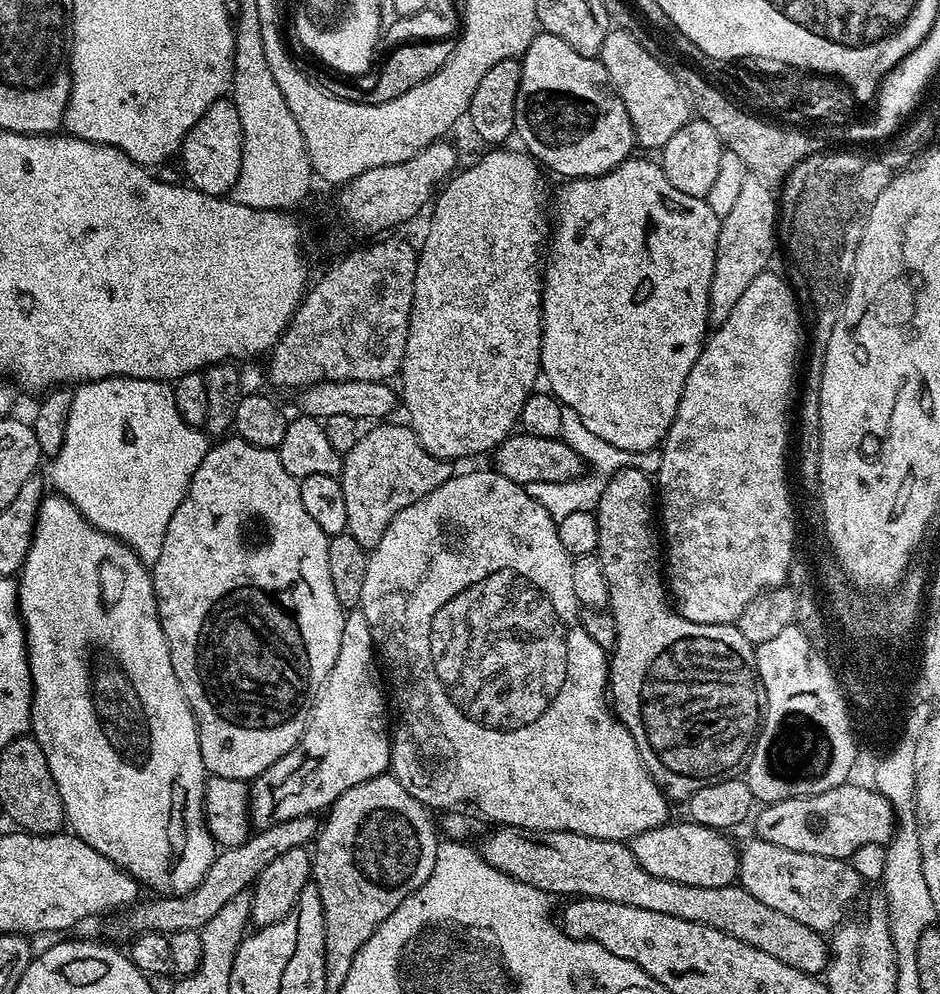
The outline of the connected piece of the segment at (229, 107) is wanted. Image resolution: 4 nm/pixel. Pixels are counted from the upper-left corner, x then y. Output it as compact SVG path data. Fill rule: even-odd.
M228 98L215 100L206 114L194 122L180 144L178 160L184 163L183 171L188 171L187 183L207 196L227 197L238 182L238 174L242 170L243 141L242 122L235 104Z

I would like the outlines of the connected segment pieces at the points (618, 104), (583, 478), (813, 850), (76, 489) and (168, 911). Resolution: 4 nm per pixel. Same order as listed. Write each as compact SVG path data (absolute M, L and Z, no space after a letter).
M541 31L530 42L520 65L522 82L518 82L518 98L514 106L515 135L518 140L520 136L528 155L540 161L549 173L557 172L560 178L601 176L633 155L632 148L637 147L637 142L630 114L626 114L626 106L599 58L578 54L578 50L570 50L562 38Z
M565 408L562 410L562 430L560 436L580 457L584 459L585 465L590 469L587 474L581 474L575 480L566 482L534 482L527 485L530 498L534 498L557 521L574 514L574 510L586 510L591 512L598 506L602 498L602 490L608 483L608 477L613 476L619 468L633 468L642 470L649 474L659 473L662 466L662 454L660 448L651 448L649 452L631 452L630 450L618 450L618 446L610 446L610 442L605 442L603 438L598 438L598 434L593 434L582 418L574 414L574 410Z
M849 782L834 786L834 790L826 790L822 794L765 804L754 816L755 835L766 842L774 842L774 846L786 846L786 850L839 860L848 860L854 850L862 846L887 845L896 832L896 811L882 793L868 788Z
M111 376L105 380L90 380L81 383L72 394L72 405L66 422L66 438L62 442L62 450L51 461L52 484L56 487L53 489L59 495L65 496L98 530L115 536L117 540L124 541L148 566L155 564L158 554L162 554L166 526L170 526L170 518L174 518L174 510L178 510L178 506L194 478L194 470L198 470L202 458L206 458L210 447L209 437L199 427L187 424L182 418L182 414L178 414L178 406L174 402L172 389L171 383L162 380L143 380L130 376Z
M315 815L303 816L302 818L290 818L286 822L278 822L269 828L261 828L253 831L242 846L234 846L217 851L210 870L206 870L206 878L198 882L194 890L190 890L184 896L160 896L152 898L156 900L143 899L127 909L123 913L124 928L131 934L141 932L159 932L167 937L172 936L178 930L194 930L199 932L234 894L251 889L257 878L274 862L274 858L286 854L286 850L303 848L311 845L316 837L320 835L321 821Z

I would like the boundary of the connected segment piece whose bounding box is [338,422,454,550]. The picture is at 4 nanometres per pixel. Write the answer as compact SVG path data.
M380 422L369 427L372 429L359 437L341 461L338 479L346 501L347 531L365 550L375 548L386 526L406 506L418 502L454 474L453 465L431 456L407 423L392 423Z

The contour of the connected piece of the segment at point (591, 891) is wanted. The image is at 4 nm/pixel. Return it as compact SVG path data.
M500 826L492 831L496 832L490 833L489 836L485 838L484 845L479 845L478 848L484 860L490 862L490 866L502 870L502 874L510 874L510 878L514 878L518 882L526 882L530 886L534 886L543 892L555 894L557 897L559 897L558 895L564 896L563 898L587 898L589 900L618 902L626 906L638 906L642 910L654 910L658 914L670 914L670 918L682 918L686 922L698 922L702 926L710 926L714 930L722 930L722 934L730 934L730 938L738 938L742 943L754 946L758 950L764 951L765 954L770 954L770 958L778 958L778 962L786 962L786 966L794 966L794 970L802 970L807 976L819 977L829 965L830 944L821 933L815 932L810 926L802 926L802 922L797 922L787 914L781 914L778 910L774 910L770 906L758 902L758 898L754 898L754 894L750 894L745 888L741 888L739 883L733 882L726 886L714 886L711 888L710 886L686 886L682 882L670 882L666 878L654 878L654 874L646 874L646 870L642 870L638 858L634 858L631 847L622 840L590 838L589 836L574 834L573 832L533 832L530 828L514 828L511 826Z

